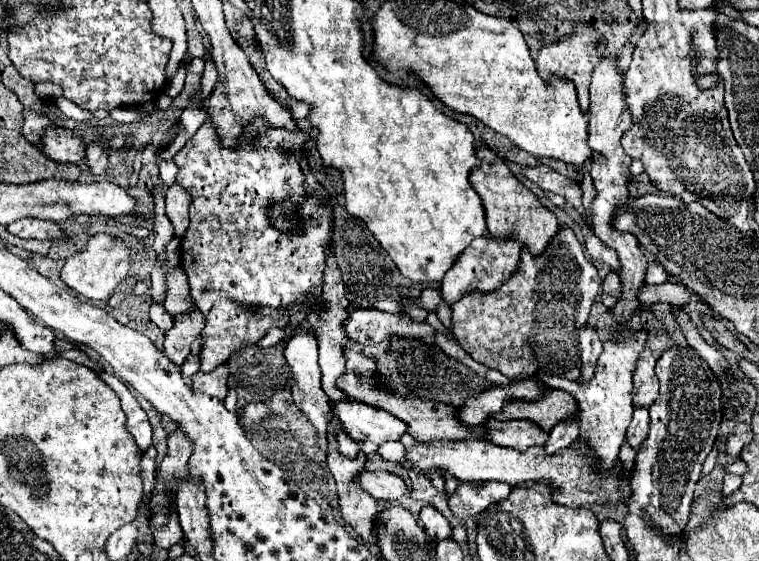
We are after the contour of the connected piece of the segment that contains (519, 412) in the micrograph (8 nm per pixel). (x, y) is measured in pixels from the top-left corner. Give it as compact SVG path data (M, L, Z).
M552 389L552 393L544 393L540 401L508 401L504 409L492 417L510 421L510 419L528 419L538 423L544 431L550 431L558 421L578 411L578 405L570 393L560 389Z

